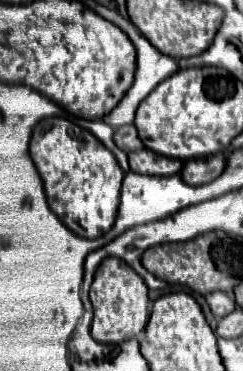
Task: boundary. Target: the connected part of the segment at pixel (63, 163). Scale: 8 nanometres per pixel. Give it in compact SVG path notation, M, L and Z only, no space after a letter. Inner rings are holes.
M45 118L33 128L31 136L31 158L45 184L45 194L49 208L57 218L77 236L99 238L111 230L119 192L123 182L123 170L119 168L115 156L91 136L91 132L71 124L65 118Z

